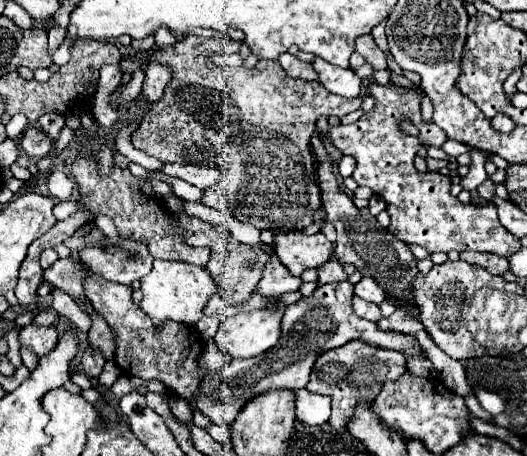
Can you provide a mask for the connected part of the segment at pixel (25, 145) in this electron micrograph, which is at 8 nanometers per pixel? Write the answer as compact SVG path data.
M27 128L23 138L21 138L21 148L27 152L31 158L41 158L51 152L51 140L37 128Z

